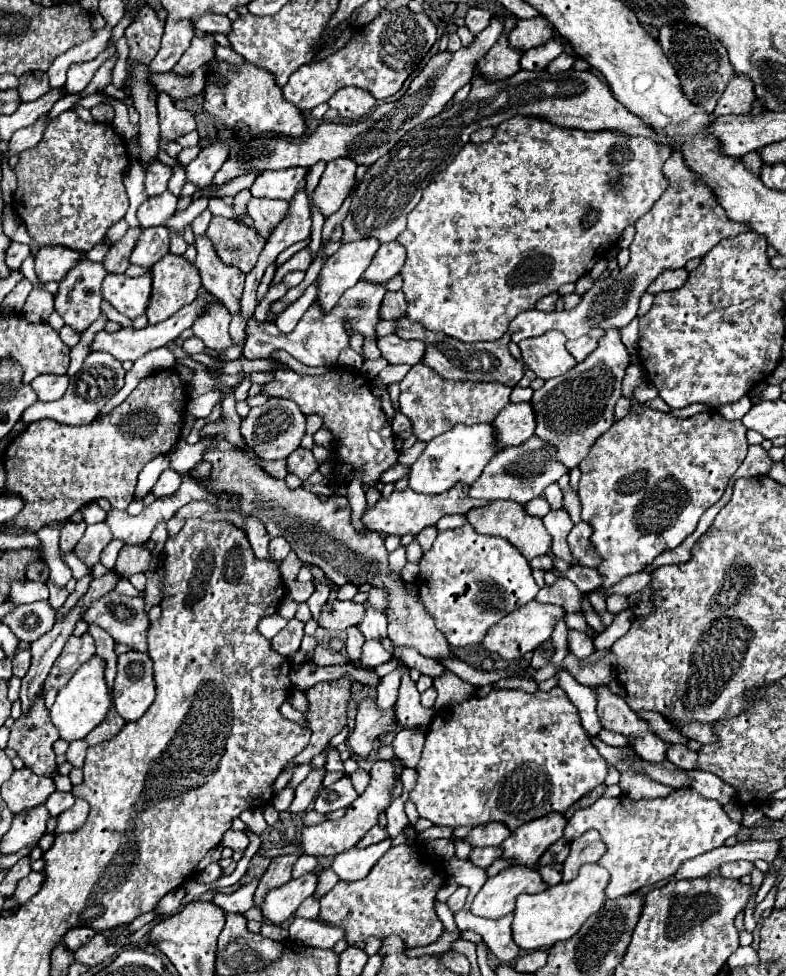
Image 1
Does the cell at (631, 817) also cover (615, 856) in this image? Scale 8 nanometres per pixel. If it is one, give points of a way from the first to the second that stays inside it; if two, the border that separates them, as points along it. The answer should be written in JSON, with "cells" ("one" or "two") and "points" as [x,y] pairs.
{"cells":"one","points":[[616,836]]}

